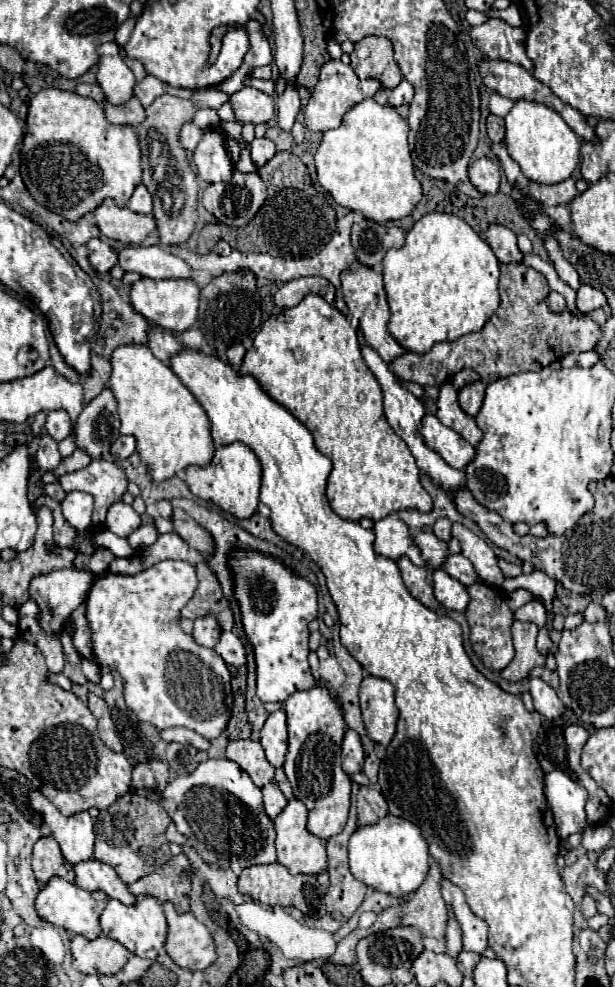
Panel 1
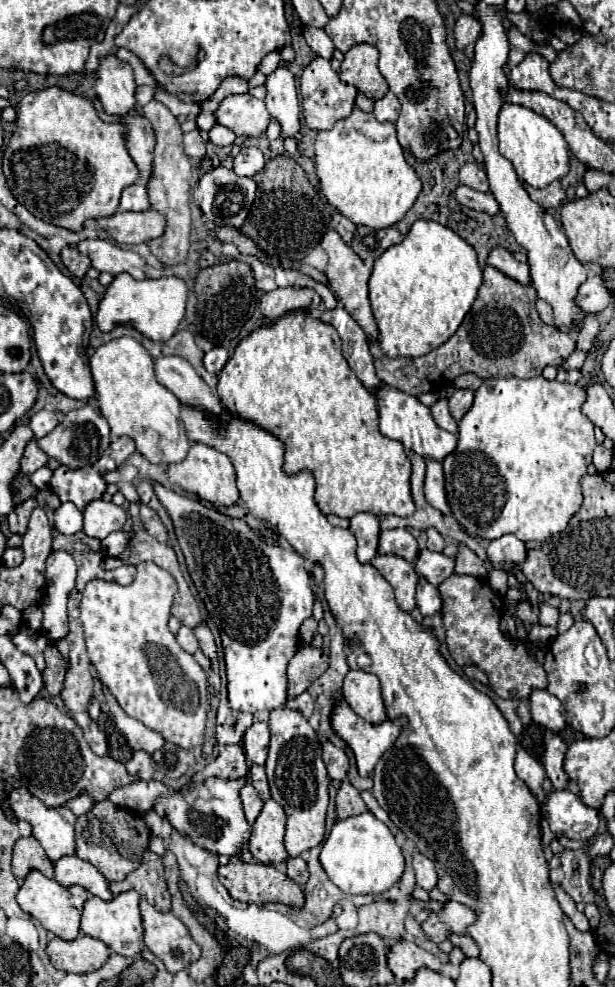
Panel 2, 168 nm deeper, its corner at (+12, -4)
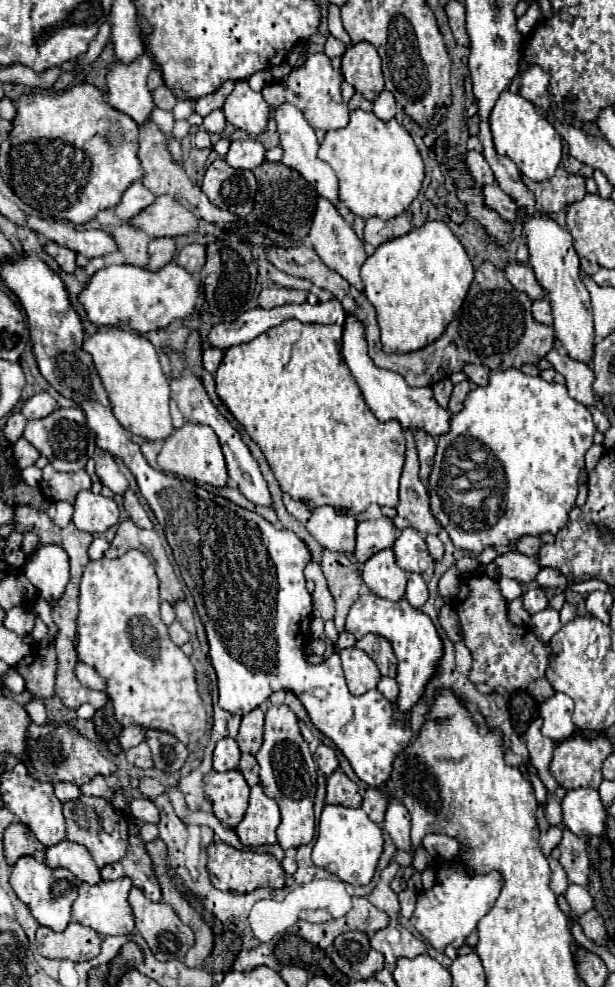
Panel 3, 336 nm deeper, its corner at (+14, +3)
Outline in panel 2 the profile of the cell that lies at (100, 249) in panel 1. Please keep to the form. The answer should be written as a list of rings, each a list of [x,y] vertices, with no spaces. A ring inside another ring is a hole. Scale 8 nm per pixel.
[[[66,246],[62,252],[60,252],[60,258],[62,258],[62,264],[76,276],[76,278],[84,278],[86,270],[90,268],[90,260],[88,256],[80,254],[76,248],[72,246]]]

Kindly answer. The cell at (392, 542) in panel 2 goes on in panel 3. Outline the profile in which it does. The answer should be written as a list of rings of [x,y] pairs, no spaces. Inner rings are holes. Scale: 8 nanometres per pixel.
[[[380,517],[376,521],[360,521],[358,525],[358,541],[354,557],[364,563],[374,553],[394,547],[394,541],[398,539],[398,529],[388,517]]]

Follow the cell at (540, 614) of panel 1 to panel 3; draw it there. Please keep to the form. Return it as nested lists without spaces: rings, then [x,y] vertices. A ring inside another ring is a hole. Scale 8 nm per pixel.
[[[542,587],[532,589],[532,591],[526,591],[526,593],[522,595],[522,603],[524,603],[524,609],[526,609],[530,615],[534,615],[534,613],[538,613],[538,611],[542,611],[542,609],[548,607],[548,599],[546,599]]]

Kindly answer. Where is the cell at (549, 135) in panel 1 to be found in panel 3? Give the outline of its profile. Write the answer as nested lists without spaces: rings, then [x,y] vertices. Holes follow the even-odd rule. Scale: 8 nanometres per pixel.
[[[508,89],[502,91],[490,113],[490,129],[496,151],[510,157],[518,165],[520,173],[524,173],[528,179],[544,181],[554,175],[562,159],[562,137],[554,125],[546,121],[546,117],[538,115],[536,107],[530,101],[516,93],[510,93]]]

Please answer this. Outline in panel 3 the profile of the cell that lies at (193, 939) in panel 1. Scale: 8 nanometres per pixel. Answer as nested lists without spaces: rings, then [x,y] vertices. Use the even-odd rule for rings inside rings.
[[[132,887],[130,895],[128,895],[130,907],[134,911],[134,919],[136,919],[136,929],[140,931],[140,935],[146,939],[148,947],[152,949],[152,953],[158,957],[158,961],[172,961],[172,959],[184,959],[184,955],[188,953],[188,949],[194,945],[194,933],[188,925],[184,925],[178,915],[174,913],[174,909],[168,903],[152,903],[144,897],[144,893],[138,887]]]

